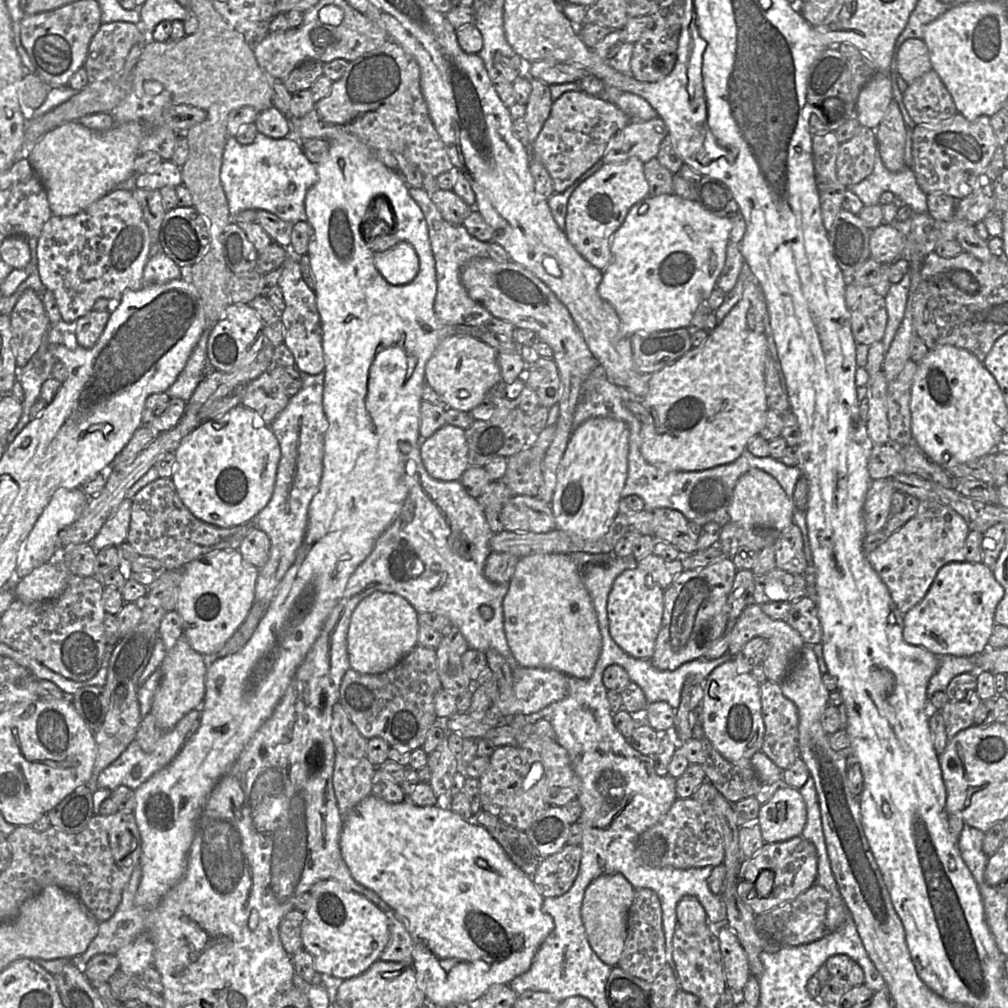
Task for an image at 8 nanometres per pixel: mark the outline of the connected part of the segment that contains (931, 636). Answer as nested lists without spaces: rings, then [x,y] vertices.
[[[950,562],[937,573],[921,602],[904,614],[903,638],[936,656],[970,657],[983,652],[995,625],[995,611],[1004,588],[983,562]]]

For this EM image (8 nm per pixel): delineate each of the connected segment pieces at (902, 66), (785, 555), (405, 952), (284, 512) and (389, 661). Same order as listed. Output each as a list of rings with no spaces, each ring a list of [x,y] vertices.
[[[908,39],[897,54],[897,69],[907,84],[932,70],[928,47],[922,39]]]
[[[792,524],[779,534],[774,545],[776,568],[791,574],[804,575],[808,562],[804,555],[804,541],[800,528]]]
[[[389,911],[386,915],[389,919],[390,940],[380,959],[413,964],[413,943],[410,934],[393,911]]]
[[[324,372],[317,375],[301,373],[302,387],[293,396],[289,397],[288,404],[269,425],[280,446],[280,459],[278,463],[275,484],[268,504],[254,517],[254,525],[264,531],[270,539],[270,557],[267,563],[259,569],[255,601],[269,605],[276,588],[283,576],[293,564],[296,553],[300,547],[308,522],[308,509],[310,502],[317,492],[323,470],[324,434],[328,421],[323,409],[322,398],[324,388]]]
[[[375,591],[362,599],[353,610],[347,631],[350,669],[361,674],[381,674],[397,665],[418,645],[418,612],[402,596]]]

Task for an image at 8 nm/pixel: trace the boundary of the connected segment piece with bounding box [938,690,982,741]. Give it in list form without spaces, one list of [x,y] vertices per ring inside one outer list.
[[[974,690],[965,699],[948,702],[941,710],[938,710],[944,719],[948,741],[961,730],[974,726],[975,714],[981,702]]]

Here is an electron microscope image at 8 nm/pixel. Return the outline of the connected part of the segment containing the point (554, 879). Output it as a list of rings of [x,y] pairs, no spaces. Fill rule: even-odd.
[[[567,845],[541,860],[534,876],[534,886],[545,897],[560,896],[572,886],[580,868],[582,848],[580,845]]]

